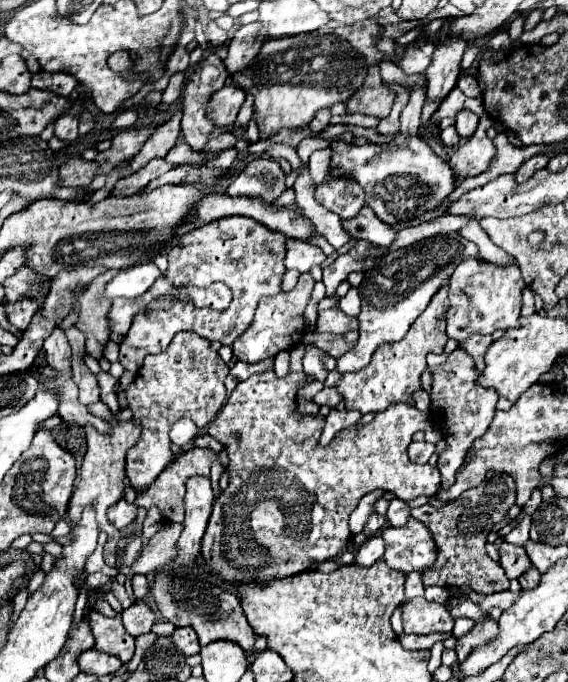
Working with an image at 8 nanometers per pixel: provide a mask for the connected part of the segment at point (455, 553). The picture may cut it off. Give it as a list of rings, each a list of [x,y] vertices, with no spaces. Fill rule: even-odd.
[[[489,473],[479,487],[469,489],[467,493],[439,509],[429,509],[429,503],[419,509],[411,509],[411,517],[423,521],[431,529],[431,535],[439,545],[439,561],[431,569],[425,569],[423,583],[441,585],[447,589],[469,585],[473,591],[487,595],[509,589],[507,575],[503,573],[501,565],[487,555],[485,545],[493,525],[499,523],[507,515],[507,509],[515,503],[515,495],[517,489],[511,475]]]

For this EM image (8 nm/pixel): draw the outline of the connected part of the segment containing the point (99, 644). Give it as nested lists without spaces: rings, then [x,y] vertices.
[[[97,611],[89,613],[89,623],[91,623],[91,631],[95,637],[95,649],[115,655],[121,661],[129,661],[133,657],[135,651],[135,637],[131,637],[121,619],[109,619]]]

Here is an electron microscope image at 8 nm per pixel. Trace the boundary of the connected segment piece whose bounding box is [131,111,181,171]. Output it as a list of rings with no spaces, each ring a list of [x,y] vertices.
[[[181,111],[175,113],[169,121],[165,121],[155,131],[155,135],[151,135],[151,139],[143,145],[141,153],[137,153],[131,159],[131,171],[139,171],[141,167],[145,167],[155,157],[161,157],[161,155],[165,157],[169,153],[169,149],[177,143],[179,133],[181,133]]]

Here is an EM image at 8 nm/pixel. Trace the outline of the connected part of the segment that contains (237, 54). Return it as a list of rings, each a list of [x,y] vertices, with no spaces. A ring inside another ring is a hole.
[[[259,21],[241,25],[235,31],[229,43],[229,53],[223,61],[229,71],[229,81],[233,81],[233,73],[247,69],[255,61],[261,45],[263,45],[263,37],[259,37]]]

